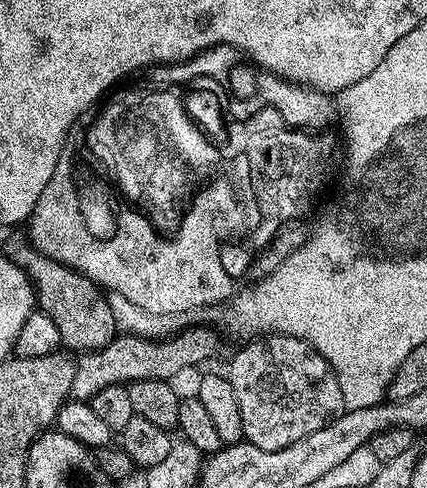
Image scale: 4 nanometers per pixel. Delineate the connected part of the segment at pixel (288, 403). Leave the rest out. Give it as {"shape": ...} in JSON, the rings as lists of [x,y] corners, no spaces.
{"shape":[[[262,336],[247,342],[250,343],[231,360],[228,369],[232,392],[236,392],[236,404],[240,404],[245,441],[261,450],[276,452],[280,448],[288,448],[288,444],[296,444],[296,440],[304,440],[304,436],[312,436],[312,432],[320,432],[320,428],[343,413],[344,387],[338,383],[338,377],[324,356],[316,353],[307,342],[285,336]]]}

